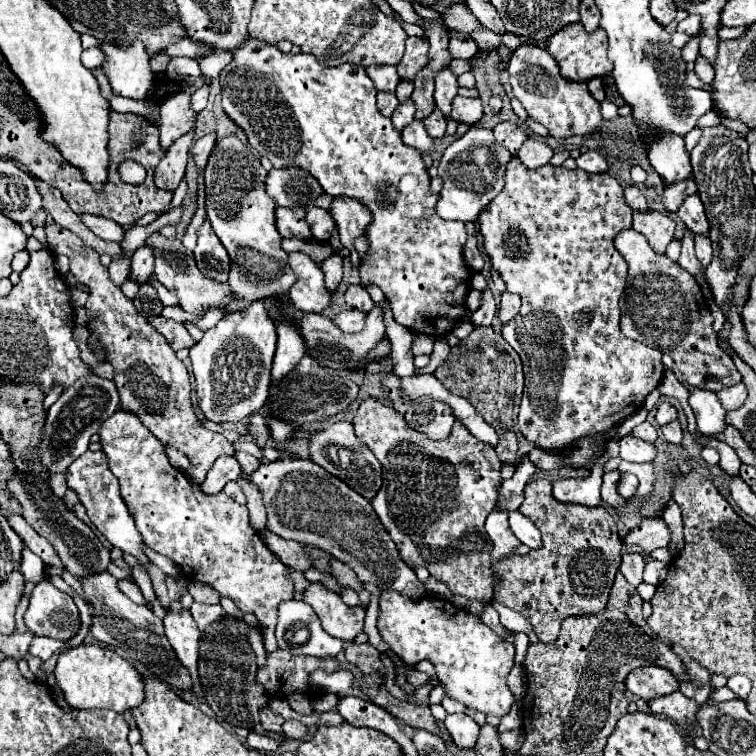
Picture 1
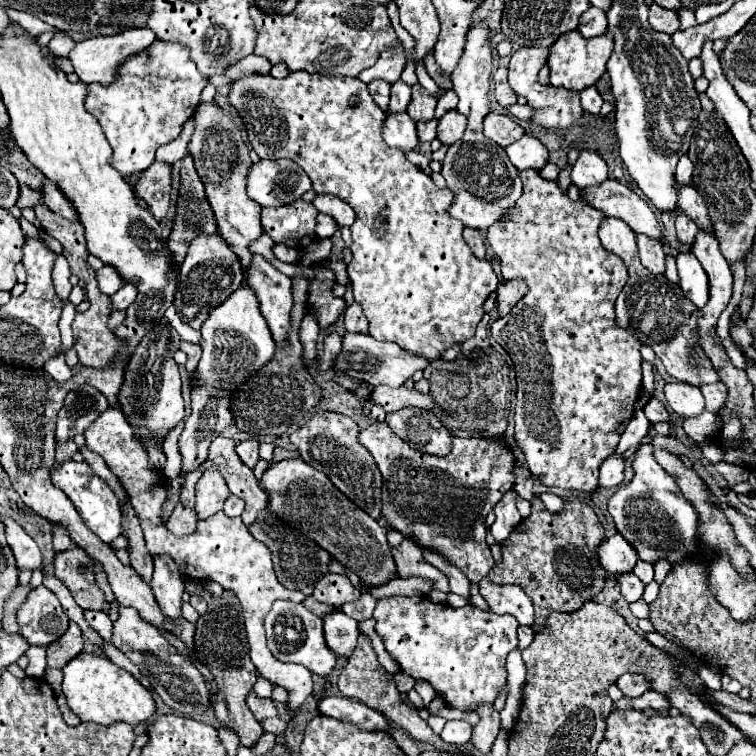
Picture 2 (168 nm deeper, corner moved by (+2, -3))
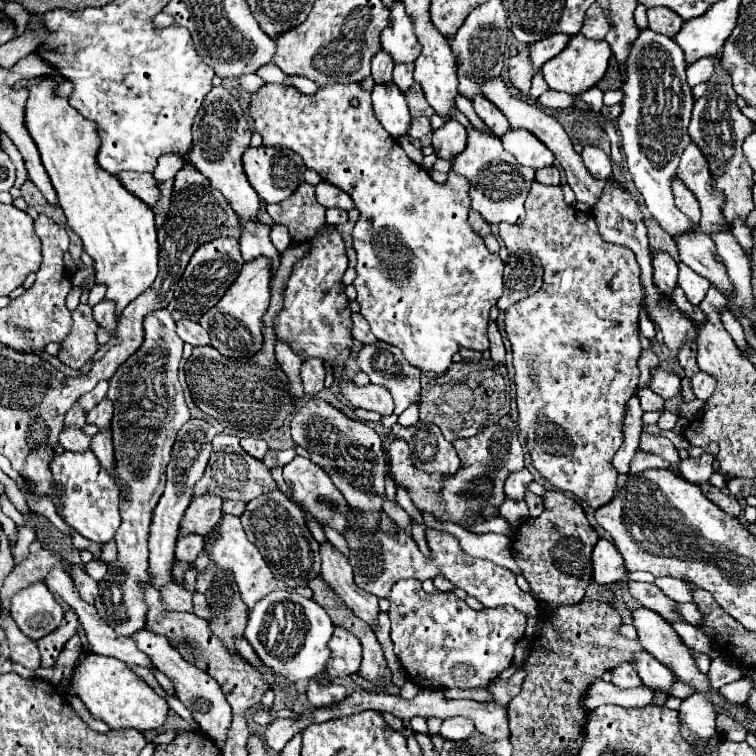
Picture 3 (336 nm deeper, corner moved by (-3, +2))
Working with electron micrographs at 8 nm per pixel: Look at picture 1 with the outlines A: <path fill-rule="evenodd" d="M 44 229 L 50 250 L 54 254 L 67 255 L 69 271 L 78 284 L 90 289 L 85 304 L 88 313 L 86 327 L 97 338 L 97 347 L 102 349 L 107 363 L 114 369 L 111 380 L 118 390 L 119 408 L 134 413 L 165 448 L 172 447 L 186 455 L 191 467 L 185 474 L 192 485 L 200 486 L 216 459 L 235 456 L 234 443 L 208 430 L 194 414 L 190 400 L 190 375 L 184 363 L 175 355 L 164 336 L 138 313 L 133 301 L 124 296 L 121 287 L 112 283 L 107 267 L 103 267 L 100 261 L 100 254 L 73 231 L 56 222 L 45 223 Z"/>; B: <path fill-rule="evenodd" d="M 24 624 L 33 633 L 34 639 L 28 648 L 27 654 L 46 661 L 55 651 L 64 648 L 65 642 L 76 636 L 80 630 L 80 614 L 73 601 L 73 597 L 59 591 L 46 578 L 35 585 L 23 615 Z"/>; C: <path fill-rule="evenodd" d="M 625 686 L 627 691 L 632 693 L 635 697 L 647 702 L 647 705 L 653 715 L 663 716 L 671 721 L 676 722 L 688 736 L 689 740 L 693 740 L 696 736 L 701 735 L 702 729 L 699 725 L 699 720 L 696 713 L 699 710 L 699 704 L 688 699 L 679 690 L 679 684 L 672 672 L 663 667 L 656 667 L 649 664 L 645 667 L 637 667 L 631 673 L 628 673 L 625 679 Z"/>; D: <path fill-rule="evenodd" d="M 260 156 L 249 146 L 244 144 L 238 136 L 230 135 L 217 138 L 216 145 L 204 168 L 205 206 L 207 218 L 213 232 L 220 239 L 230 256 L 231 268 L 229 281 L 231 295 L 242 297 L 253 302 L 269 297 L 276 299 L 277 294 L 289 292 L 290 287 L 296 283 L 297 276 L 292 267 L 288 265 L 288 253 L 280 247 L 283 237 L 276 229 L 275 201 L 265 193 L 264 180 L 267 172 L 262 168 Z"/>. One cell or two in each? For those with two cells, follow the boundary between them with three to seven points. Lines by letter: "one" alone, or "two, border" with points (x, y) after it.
A: one
B: two, border (34, 636), (47, 636), (65, 641)
C: two, border (678, 690), (666, 695), (656, 696), (647, 702)
D: one

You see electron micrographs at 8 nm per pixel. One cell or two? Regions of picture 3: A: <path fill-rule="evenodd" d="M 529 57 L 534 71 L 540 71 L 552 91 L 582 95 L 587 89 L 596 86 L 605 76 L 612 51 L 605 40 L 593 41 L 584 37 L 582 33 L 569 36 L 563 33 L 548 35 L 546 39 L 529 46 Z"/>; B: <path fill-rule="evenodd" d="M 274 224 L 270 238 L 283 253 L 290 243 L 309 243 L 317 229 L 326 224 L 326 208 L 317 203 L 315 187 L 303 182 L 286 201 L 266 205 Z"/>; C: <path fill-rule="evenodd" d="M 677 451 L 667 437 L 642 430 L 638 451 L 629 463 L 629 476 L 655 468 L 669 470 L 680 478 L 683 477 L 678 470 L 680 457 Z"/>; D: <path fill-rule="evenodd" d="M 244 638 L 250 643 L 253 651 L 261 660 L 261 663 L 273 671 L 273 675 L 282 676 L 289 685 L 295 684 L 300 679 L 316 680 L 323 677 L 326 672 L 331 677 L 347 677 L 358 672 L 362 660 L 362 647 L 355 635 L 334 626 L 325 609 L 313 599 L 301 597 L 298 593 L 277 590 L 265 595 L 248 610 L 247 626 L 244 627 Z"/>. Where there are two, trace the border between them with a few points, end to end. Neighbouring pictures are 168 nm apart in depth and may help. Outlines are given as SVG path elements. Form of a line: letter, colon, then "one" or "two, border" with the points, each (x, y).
A: two, border (571, 36), (567, 44), (552, 56), (540, 70)
B: two, border (274, 224), (282, 224), (286, 228), (291, 242)
C: two, border (638, 450), (658, 454), (677, 468)
D: two, border (334, 626), (332, 635), (326, 643), (330, 651), (325, 663), (326, 671)

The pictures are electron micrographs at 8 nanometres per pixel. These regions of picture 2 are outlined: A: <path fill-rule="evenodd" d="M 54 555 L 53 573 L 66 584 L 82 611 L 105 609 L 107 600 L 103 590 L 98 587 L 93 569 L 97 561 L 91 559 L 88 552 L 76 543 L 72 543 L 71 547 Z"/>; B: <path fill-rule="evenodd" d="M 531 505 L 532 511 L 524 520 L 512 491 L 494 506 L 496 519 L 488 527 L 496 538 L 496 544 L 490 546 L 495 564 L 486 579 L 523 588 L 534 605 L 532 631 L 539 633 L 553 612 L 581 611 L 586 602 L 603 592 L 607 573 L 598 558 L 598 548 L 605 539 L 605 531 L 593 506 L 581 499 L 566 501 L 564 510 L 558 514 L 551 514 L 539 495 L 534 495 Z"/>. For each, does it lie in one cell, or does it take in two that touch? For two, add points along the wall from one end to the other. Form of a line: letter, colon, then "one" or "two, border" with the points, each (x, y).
A: one
B: two, border (522, 520), (513, 528), (509, 537), (501, 545), (500, 558), (495, 561)

